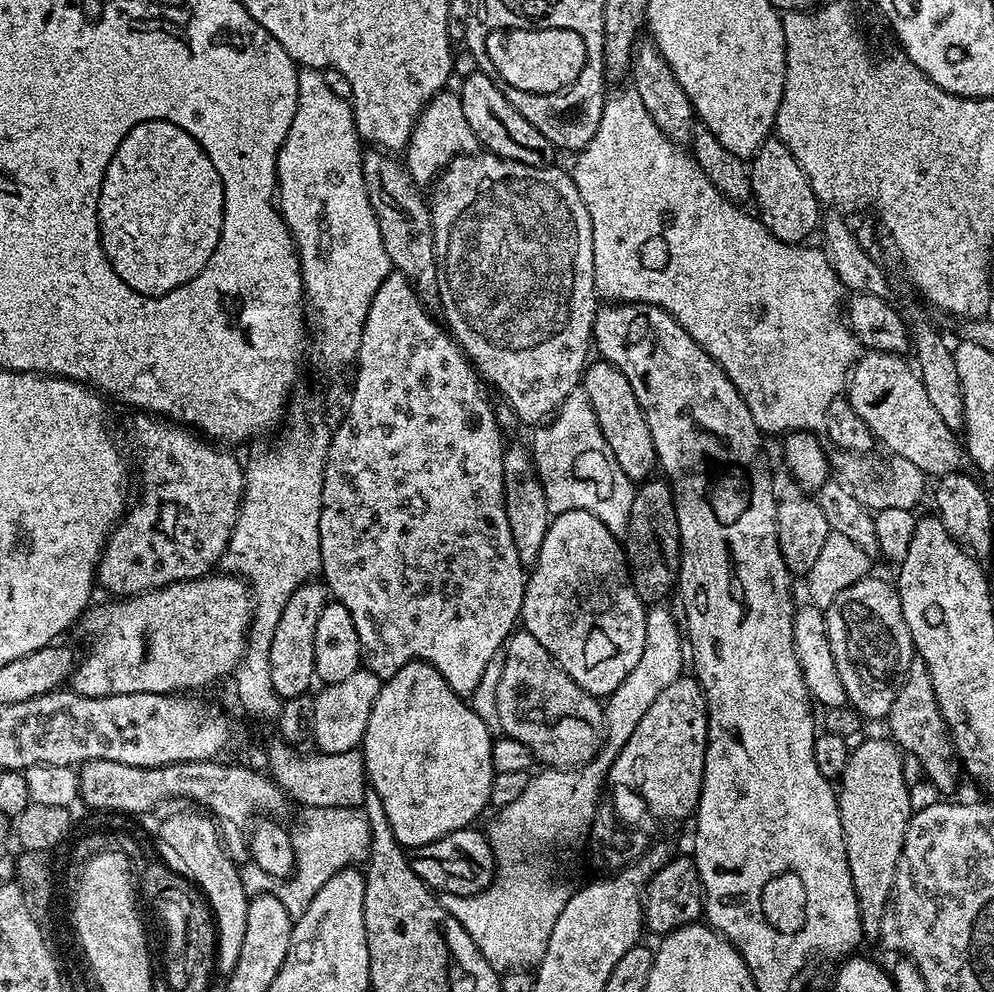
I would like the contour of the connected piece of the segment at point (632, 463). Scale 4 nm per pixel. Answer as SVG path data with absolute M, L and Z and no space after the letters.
M597 359L585 367L582 391L590 406L594 406L594 414L598 418L602 438L606 438L606 446L610 446L610 454L614 454L614 462L622 466L622 474L626 474L626 478L630 478L633 482L649 479L658 464L654 438L650 438L650 426L646 426L642 406L638 406L638 398L634 398L634 390L630 382L626 382L626 374L622 374L622 370L618 370L608 361Z

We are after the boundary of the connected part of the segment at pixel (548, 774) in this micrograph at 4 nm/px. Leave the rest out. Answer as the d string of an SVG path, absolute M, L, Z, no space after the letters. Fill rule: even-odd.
M652 606L647 609L646 618L646 646L642 650L642 658L634 670L630 670L628 677L606 698L606 735L596 757L590 762L581 764L579 768L550 768L545 767L544 772L533 775L528 781L526 790L510 806L499 809L495 813L492 825L486 828L486 835L492 847L495 860L495 875L491 884L476 896L455 896L449 892L439 897L440 904L474 938L474 946L490 962L490 966L501 974L513 970L532 970L539 964L540 959L546 954L546 946L550 942L550 930L554 930L554 922L558 922L558 914L572 897L574 883L572 884L572 860L568 851L575 844L583 845L592 826L592 819L598 805L601 803L600 787L605 787L608 771L612 769L614 758L618 758L620 748L626 746L628 734L642 722L642 714L650 710L650 702L670 686L685 671L686 644L682 639L682 628L672 617L668 606Z

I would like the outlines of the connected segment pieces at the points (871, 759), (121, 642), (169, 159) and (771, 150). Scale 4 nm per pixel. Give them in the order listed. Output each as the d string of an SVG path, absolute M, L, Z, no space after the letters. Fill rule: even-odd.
M891 739L864 740L848 753L846 770L838 781L838 799L842 834L846 842L846 858L850 866L850 878L854 882L854 892L858 898L858 910L862 918L865 941L879 941L882 918L890 906L894 874L902 846L906 838L908 823L914 811L912 796L908 793L908 780L904 777L904 760L901 749Z
M217 574L199 576L196 580L179 580L173 584L168 584L164 588L155 588L154 590L143 592L142 594L138 594L137 596L133 596L131 598L113 599L111 601L113 604L100 604L97 606L97 608L89 607L82 617L82 625L84 624L85 634L88 635L90 639L92 639L92 649L90 649L89 652L85 654L84 661L82 661L81 664L79 661L79 663L75 665L74 671L70 677L71 691L82 694L83 696L117 696L118 694L138 694L139 692L167 692L169 694L184 694L189 690L194 690L190 688L204 688L207 686L207 684L212 684L215 682L215 680L222 679L223 676L231 677L233 673L235 673L240 661L244 658L244 647L248 641L248 624L252 620L252 594L248 591L248 585L245 584L244 581L240 579L240 577L233 576L231 574L219 574L220 576L216 575Z
M147 120L130 130L115 151L99 194L99 230L107 260L132 290L143 296L164 296L192 280L217 248L224 225L225 190L221 175L204 147L168 120Z
M769 138L751 157L752 200L759 220L775 240L787 244L800 244L812 231L817 231L822 220L822 205L804 171L798 166L794 154L778 138ZM760 211L760 212L759 212ZM821 211L821 212L820 212Z

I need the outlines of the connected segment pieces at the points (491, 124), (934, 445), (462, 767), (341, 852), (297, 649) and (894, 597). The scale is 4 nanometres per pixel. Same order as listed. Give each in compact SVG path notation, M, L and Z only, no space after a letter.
M479 70L463 77L459 84L458 95L462 110L466 113L466 122L470 122L470 130L474 130L477 145L483 146L496 156L535 168L543 168L553 163L554 149L550 141L544 137L538 126L532 126L510 104L504 89L493 82L487 71Z
M865 351L852 366L846 385L850 406L870 426L873 436L881 445L889 448L893 456L901 456L914 462L928 478L939 478L950 472L961 471L966 452L957 433L942 422L938 410L926 398L917 369L895 352Z
M409 660L399 666L401 668L389 680L385 679L381 683L378 698L374 698L374 710L370 710L370 722L366 726L362 751L364 768L367 772L367 783L376 791L378 798L382 798L386 818L394 830L394 838L405 849L415 850L435 840L441 840L446 834L475 825L477 823L475 820L483 814L484 808L489 807L490 786L494 775L492 771L492 741L494 736L485 722L478 718L478 714L474 714L471 703L461 693L455 692L451 688L446 682L446 678L442 678L442 674L438 674L434 665L427 664L424 660Z
M320 806L303 807L296 826L291 829L295 866L290 877L281 883L279 901L295 920L306 912L318 890L346 867L365 863L372 841L369 819L363 807Z
M320 582L298 586L298 590L294 590L290 596L286 610L282 612L282 618L278 620L274 642L270 642L270 678L274 681L274 690L278 690L283 701L305 695L308 687L314 684L314 629L318 627L318 618L329 596L327 587Z
M875 574L846 586L826 609L828 618L828 637L830 650L834 653L834 663L838 666L838 674L842 678L842 686L846 686L848 704L855 708L865 721L883 721L888 715L890 706L894 706L894 698L900 689L900 683L908 672L910 662L914 659L914 649L910 630L906 626L906 618L902 618L902 602L899 591L892 588Z

